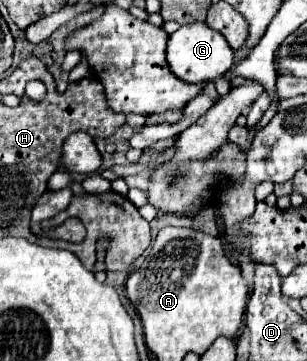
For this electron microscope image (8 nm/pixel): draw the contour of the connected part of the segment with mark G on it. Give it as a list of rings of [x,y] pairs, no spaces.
[[[193,23],[193,25],[181,25],[179,31],[169,35],[167,41],[167,63],[171,73],[185,81],[185,83],[203,83],[203,81],[215,81],[217,77],[225,75],[233,65],[233,49],[227,45],[225,37],[213,29],[209,29],[205,23]]]

